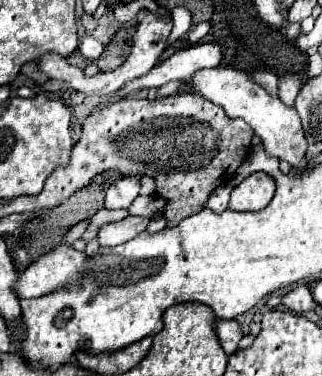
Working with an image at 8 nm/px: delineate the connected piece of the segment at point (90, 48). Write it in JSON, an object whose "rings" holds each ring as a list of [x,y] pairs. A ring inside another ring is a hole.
{"rings":[[[82,37],[80,43],[78,43],[78,51],[80,51],[84,57],[98,57],[98,55],[104,51],[104,43],[100,43],[100,41],[94,39],[94,37]]]}

